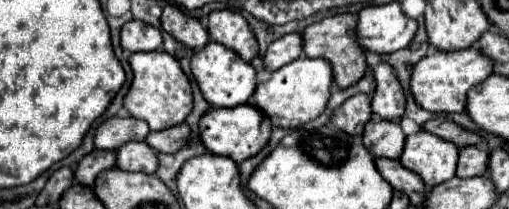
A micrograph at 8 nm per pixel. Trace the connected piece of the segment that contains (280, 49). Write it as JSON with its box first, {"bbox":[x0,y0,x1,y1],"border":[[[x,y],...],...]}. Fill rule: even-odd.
{"bbox":[264,33,304,71],"border":[[[290,33],[290,35],[280,37],[278,41],[274,41],[268,47],[268,51],[264,55],[264,65],[266,65],[266,69],[276,71],[276,69],[288,65],[290,61],[298,59],[302,53],[304,53],[302,33]]]}

